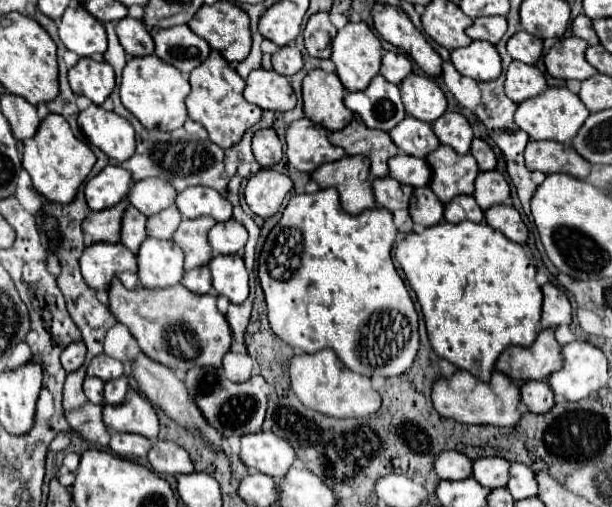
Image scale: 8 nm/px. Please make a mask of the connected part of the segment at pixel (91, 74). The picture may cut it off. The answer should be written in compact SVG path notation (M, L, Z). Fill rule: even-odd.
M80 59L68 71L68 81L76 95L88 97L94 105L102 105L116 85L114 69L110 69L106 61L94 59Z

